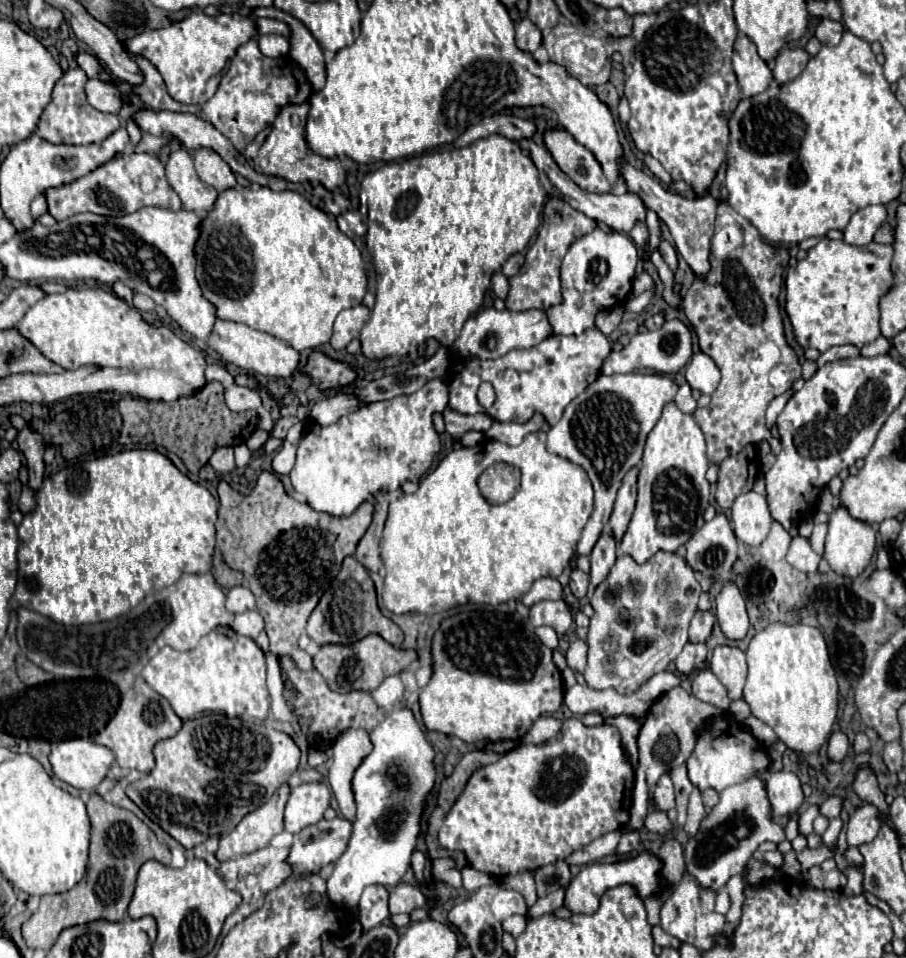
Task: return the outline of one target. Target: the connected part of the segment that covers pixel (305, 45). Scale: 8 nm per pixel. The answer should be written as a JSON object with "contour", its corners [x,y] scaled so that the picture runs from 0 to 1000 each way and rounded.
{"contour":[[[302,6],[283,8],[283,10],[278,10],[278,17],[280,19],[302,19],[302,21],[316,23],[322,29],[322,40],[320,40],[320,58],[322,58],[322,63],[327,63],[338,73],[347,96],[358,92],[360,71],[358,71],[355,50],[349,44],[349,40],[340,33],[340,29],[336,29],[336,25],[331,25],[331,21],[327,21],[322,15],[318,15],[313,10],[307,10]]]}

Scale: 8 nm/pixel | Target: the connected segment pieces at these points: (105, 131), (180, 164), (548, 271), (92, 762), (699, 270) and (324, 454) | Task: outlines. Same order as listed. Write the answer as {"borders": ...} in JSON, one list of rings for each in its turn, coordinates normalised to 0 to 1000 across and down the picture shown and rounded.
{"borders":[[[[88,71],[75,73],[62,86],[60,96],[57,96],[57,104],[49,113],[49,117],[42,125],[42,132],[40,132],[40,140],[46,146],[53,146],[57,150],[104,150],[104,148],[117,146],[124,138],[128,138],[132,134],[132,125],[128,119],[110,117],[95,106],[93,98],[91,98],[93,86],[95,86],[95,77]]],[[[205,157],[188,161],[188,167],[183,171],[183,184],[205,219],[230,223],[234,219],[234,213],[238,213],[241,200],[219,186],[212,165]]],[[[605,207],[600,215],[600,230],[596,236],[596,242],[589,251],[592,257],[592,271],[581,271],[576,282],[567,288],[567,299],[563,299],[558,322],[565,326],[576,326],[585,322],[598,324],[600,317],[611,319],[620,315],[620,303],[618,303],[618,276],[631,253],[636,253],[640,246],[647,246],[658,238],[658,230],[645,225],[642,221],[634,219],[627,211],[620,207]]],[[[103,770],[71,772],[71,775],[64,775],[57,781],[57,785],[55,785],[55,797],[57,797],[60,808],[68,816],[73,816],[73,818],[77,818],[82,823],[88,823],[88,825],[102,825],[102,823],[106,823],[117,812],[117,808],[121,806],[126,793],[128,793],[126,787],[117,779],[106,777]]],[[[695,171],[689,173],[689,188],[691,188],[691,196],[695,200],[704,203],[709,207],[711,215],[722,219],[728,225],[728,230],[737,236],[737,240],[744,248],[746,261],[759,273],[764,284],[770,290],[779,290],[781,284],[784,284],[784,251],[786,251],[786,244],[788,244],[790,209],[784,203],[779,203],[775,207],[766,207],[766,209],[755,209],[755,205],[751,205],[748,200],[744,200],[740,196],[733,196],[726,186],[722,186],[722,184],[709,180],[709,177],[702,177]]],[[[481,395],[468,401],[468,405],[464,405],[464,409],[457,409],[455,413],[437,413],[433,418],[404,422],[393,430],[377,434],[366,445],[342,447],[331,459],[327,484],[320,493],[325,511],[338,518],[340,526],[349,534],[360,534],[364,539],[386,539],[400,524],[408,522],[408,518],[442,509],[448,501],[461,503],[472,493],[479,476],[486,472],[486,457],[479,449],[477,434],[481,430],[488,432],[492,426],[494,401],[488,395]]]]}

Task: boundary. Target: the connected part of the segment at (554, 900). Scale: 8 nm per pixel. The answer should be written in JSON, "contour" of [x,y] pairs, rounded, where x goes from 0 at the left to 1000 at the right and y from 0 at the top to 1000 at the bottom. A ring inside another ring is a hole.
{"contour":[[[616,927],[614,931],[607,931],[605,935],[594,937],[594,942],[585,948],[583,954],[587,958],[594,958],[598,954],[609,954],[611,950],[616,950],[616,948],[623,946],[623,933],[625,933],[625,927]]]}

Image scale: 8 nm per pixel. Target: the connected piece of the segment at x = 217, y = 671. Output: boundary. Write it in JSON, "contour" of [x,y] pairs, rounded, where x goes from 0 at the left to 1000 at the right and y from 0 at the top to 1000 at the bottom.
{"contour":[[[238,656],[227,662],[214,678],[196,681],[181,674],[157,699],[157,708],[181,727],[201,754],[216,749],[223,743],[243,743],[249,747],[272,747],[280,752],[294,752],[298,743],[298,724],[294,718],[294,685],[278,666],[260,662],[256,656]]]}

